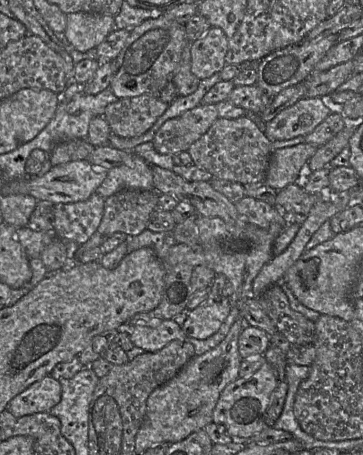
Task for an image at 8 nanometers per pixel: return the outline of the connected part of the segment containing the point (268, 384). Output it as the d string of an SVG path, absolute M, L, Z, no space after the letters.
M266 362L250 377L239 377L224 388L213 412L213 422L224 425L231 436L249 439L267 426L265 413L276 387L277 378L271 365Z

